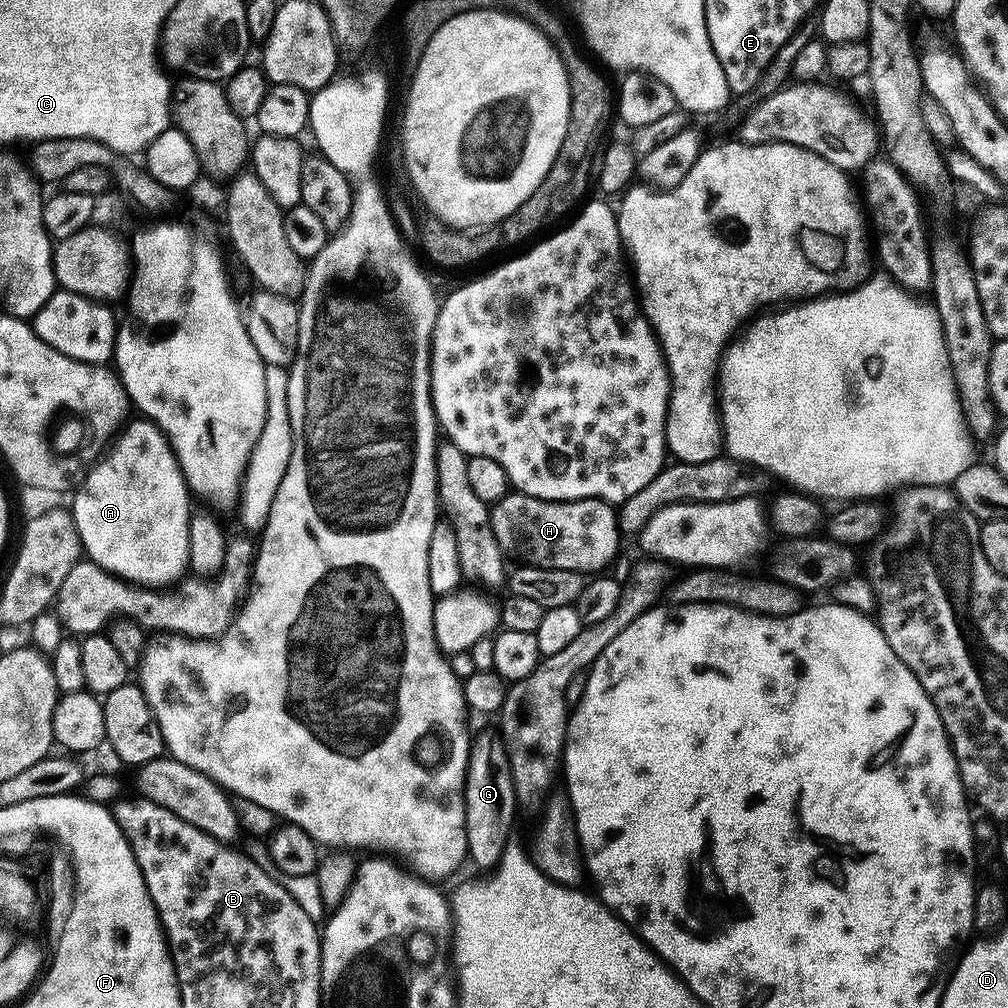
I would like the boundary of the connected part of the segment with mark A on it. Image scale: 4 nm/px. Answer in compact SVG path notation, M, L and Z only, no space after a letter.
M129 419L103 453L105 456L101 460L99 457L87 469L82 483L75 489L76 497L70 511L83 551L93 564L99 564L107 572L134 584L166 586L177 581L184 574L184 568L189 567L188 519L192 517L194 508L188 505L190 489L180 473L180 463L168 444L168 437L151 420L139 419Z

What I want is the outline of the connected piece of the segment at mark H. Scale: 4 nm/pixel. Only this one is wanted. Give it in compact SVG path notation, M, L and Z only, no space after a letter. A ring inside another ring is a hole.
M512 490L497 504L491 505L490 511L494 538L498 542L500 551L505 557L517 556L520 559L517 561L534 568L574 570L585 574L596 574L607 569L604 567L615 558L616 551L622 543L617 509L605 500L543 500Z

